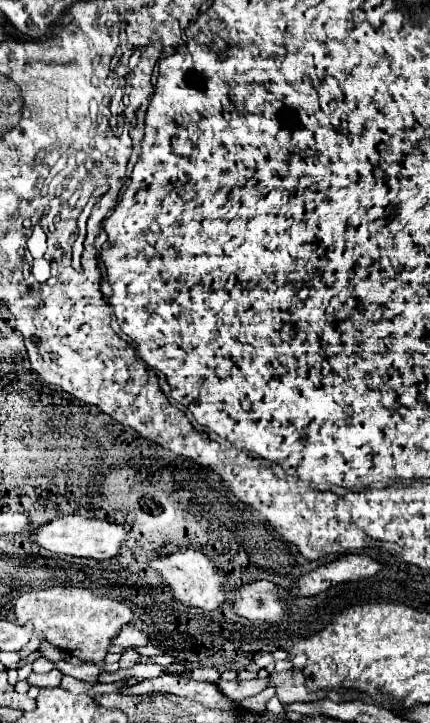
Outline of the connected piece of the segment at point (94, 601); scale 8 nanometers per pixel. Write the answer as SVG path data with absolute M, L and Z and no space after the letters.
M52 586L52 588L24 592L16 598L14 614L18 624L24 622L34 624L34 635L19 651L21 659L25 659L36 650L36 646L32 644L42 634L48 642L52 642L60 650L72 654L82 662L94 662L100 670L104 670L104 658L112 644L112 638L116 638L120 628L130 624L130 620L134 618L134 612L126 602L100 596L90 588L74 588L74 586Z

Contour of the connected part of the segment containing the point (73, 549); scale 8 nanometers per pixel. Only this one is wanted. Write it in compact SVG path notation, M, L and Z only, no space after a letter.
M62 516L54 518L46 526L34 532L34 540L44 546L50 552L56 554L70 554L70 556L84 556L84 558L96 558L106 560L118 556L120 548L128 540L128 530L118 522L98 520L98 518L86 518L86 516Z

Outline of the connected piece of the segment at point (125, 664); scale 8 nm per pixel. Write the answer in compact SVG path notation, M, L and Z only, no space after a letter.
M126 648L120 658L119 666L121 669L132 668L134 664L138 664L138 658L142 658L142 656L134 648Z

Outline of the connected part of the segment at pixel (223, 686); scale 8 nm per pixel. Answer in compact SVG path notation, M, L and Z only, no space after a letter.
M254 678L254 680L218 680L220 690L232 698L234 702L242 702L250 696L256 696L258 692L262 692L268 686L268 678Z

